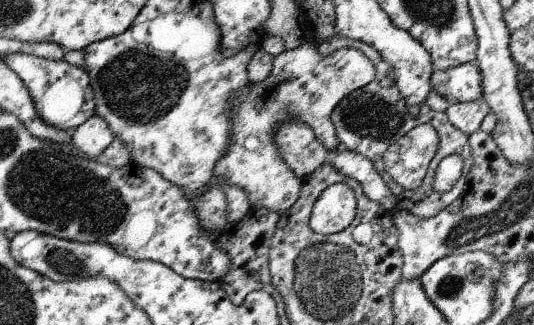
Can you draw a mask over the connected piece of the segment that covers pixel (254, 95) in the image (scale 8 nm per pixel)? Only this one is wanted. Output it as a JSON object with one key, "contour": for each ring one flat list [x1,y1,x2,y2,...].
{"contour":[[303,42,273,56,272,69,266,79,249,81,228,98,228,145,223,156,214,164,213,177,240,188,251,207,266,208,277,214,285,212,297,200,300,187,297,178,286,171,277,145,274,145,278,125,296,119,307,125,327,150,337,149,339,142,330,112,351,91,371,82,376,71,376,66,353,47,321,55,313,43]]}

